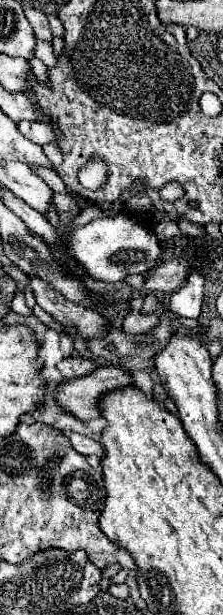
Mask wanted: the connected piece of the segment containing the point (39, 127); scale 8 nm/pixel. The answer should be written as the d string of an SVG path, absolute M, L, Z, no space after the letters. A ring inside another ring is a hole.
M21 121L21 123L17 123L17 129L29 141L33 141L37 145L45 145L45 143L53 143L55 141L55 131L45 121Z

